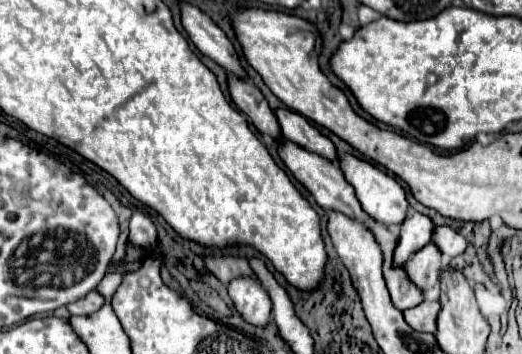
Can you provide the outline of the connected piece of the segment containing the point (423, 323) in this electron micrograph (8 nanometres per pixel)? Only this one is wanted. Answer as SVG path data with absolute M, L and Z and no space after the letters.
M422 301L414 309L406 309L404 319L416 331L434 333L436 331L438 311L440 311L440 301Z

